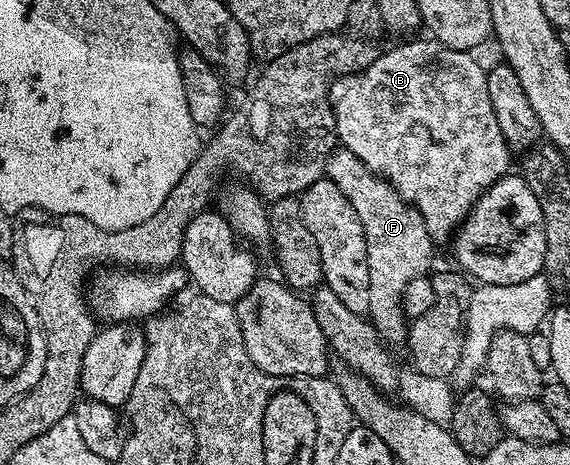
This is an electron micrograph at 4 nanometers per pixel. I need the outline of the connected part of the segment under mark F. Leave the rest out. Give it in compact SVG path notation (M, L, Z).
M338 148L326 161L325 177L333 180L336 188L348 196L348 204L356 208L360 224L364 228L364 240L368 244L368 318L374 323L383 343L405 343L408 338L408 318L404 313L402 293L404 288L421 274L429 275L430 257L436 243L430 237L421 216L384 178L356 160L352 152Z

